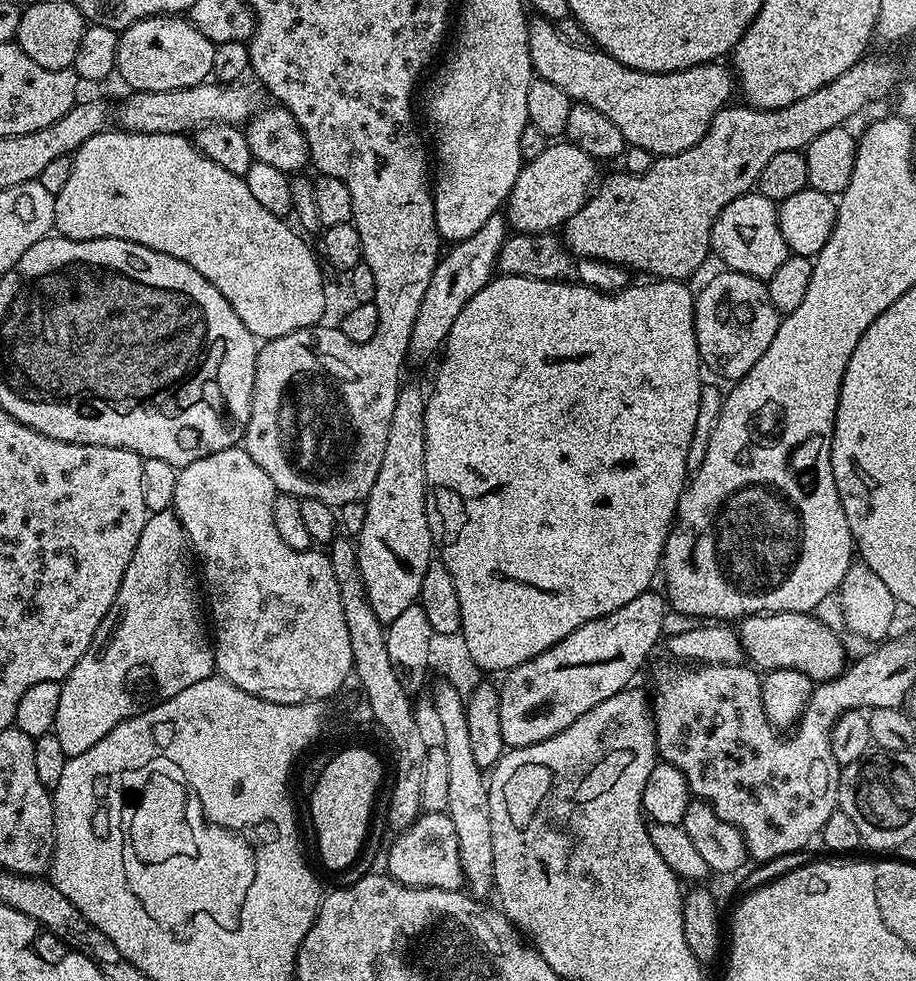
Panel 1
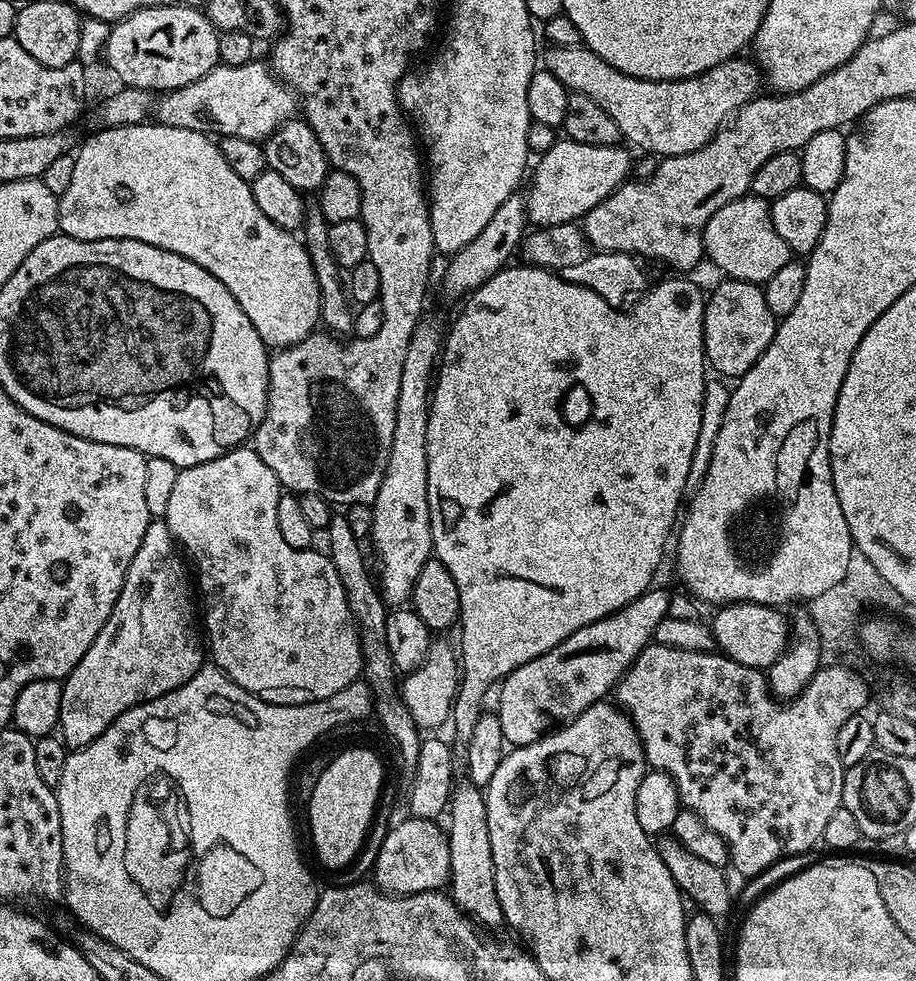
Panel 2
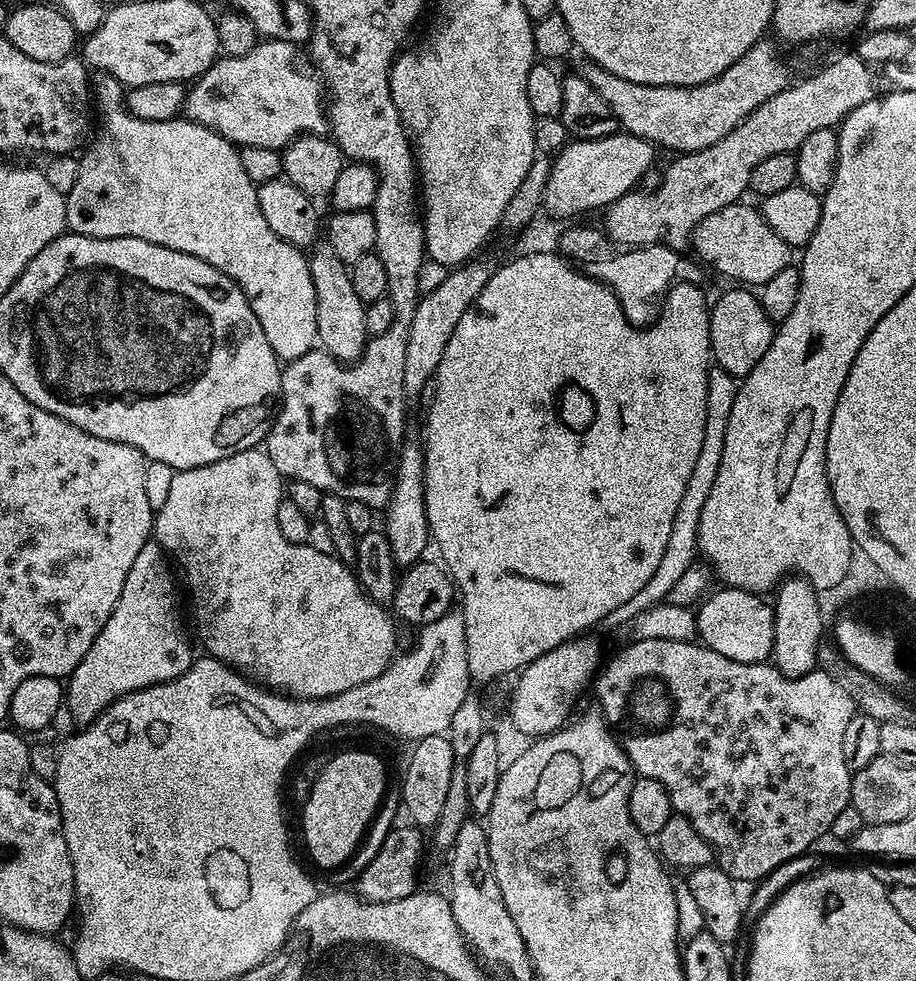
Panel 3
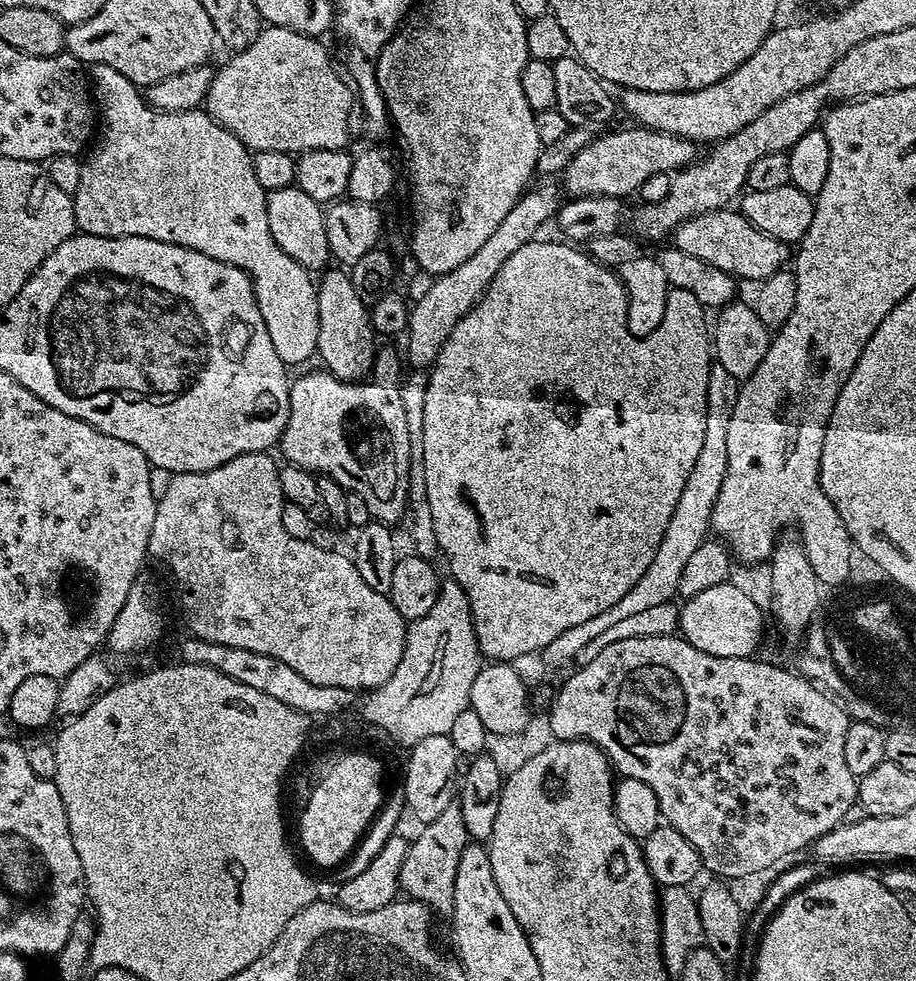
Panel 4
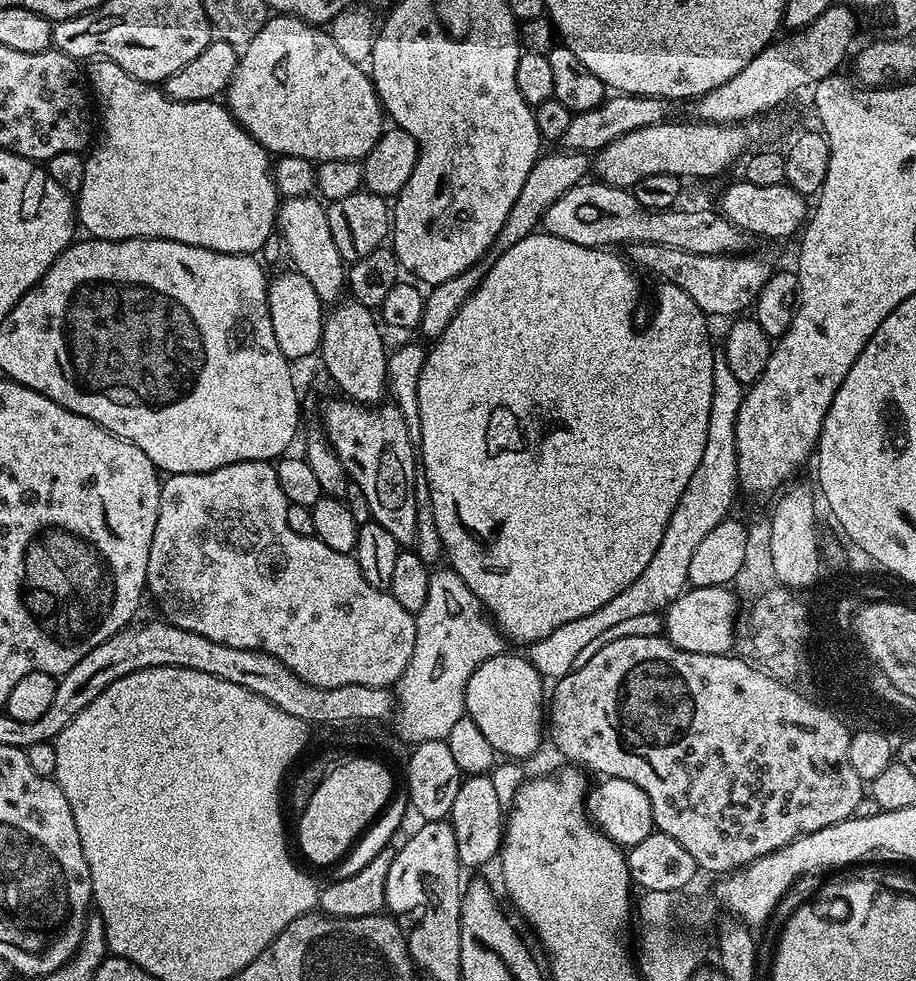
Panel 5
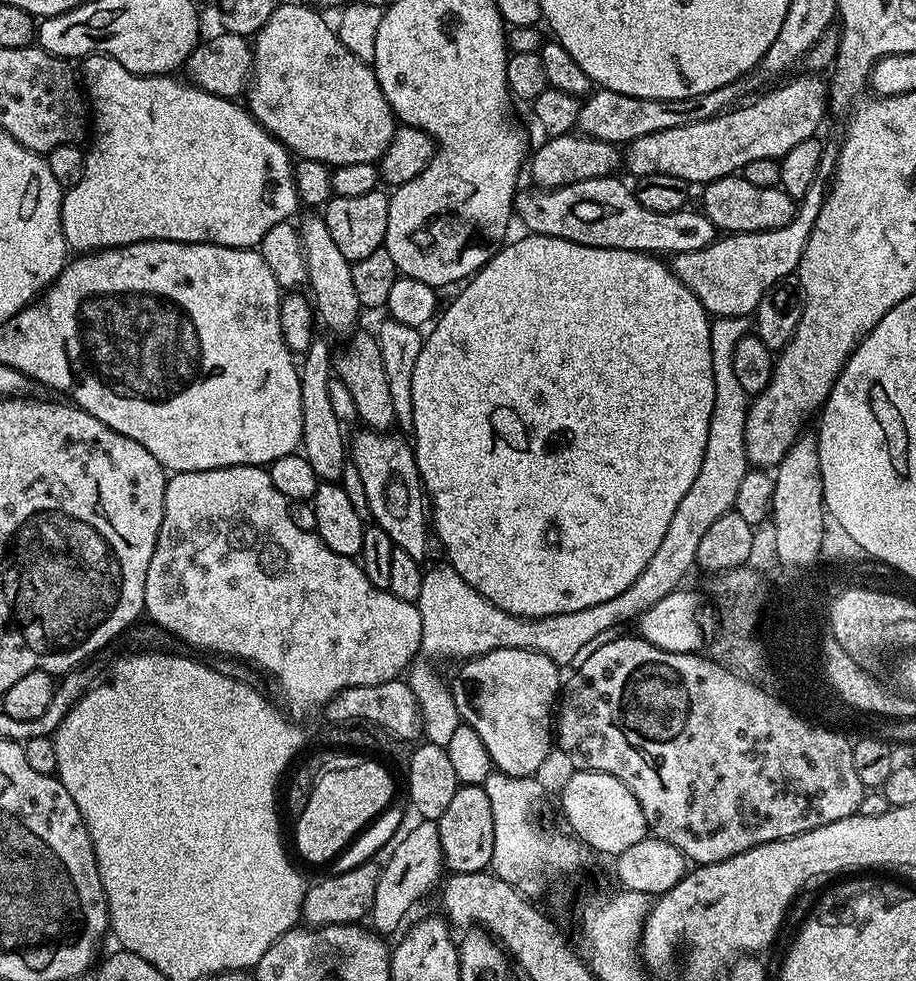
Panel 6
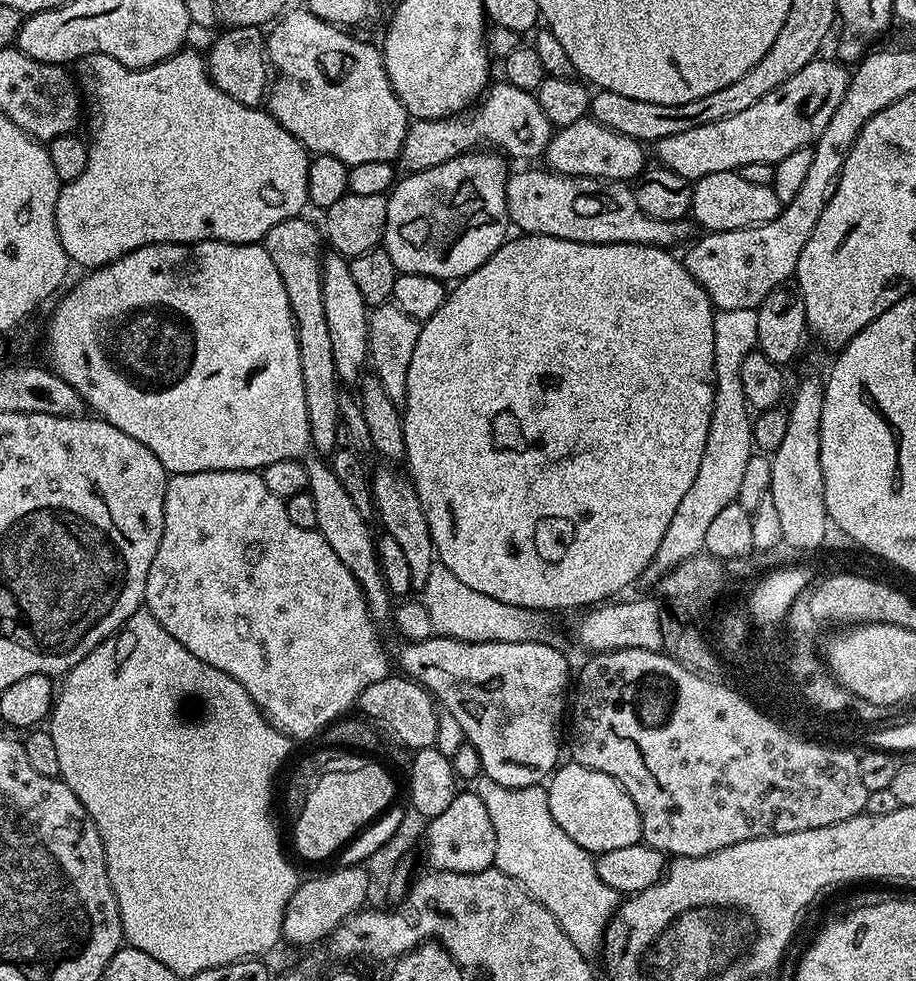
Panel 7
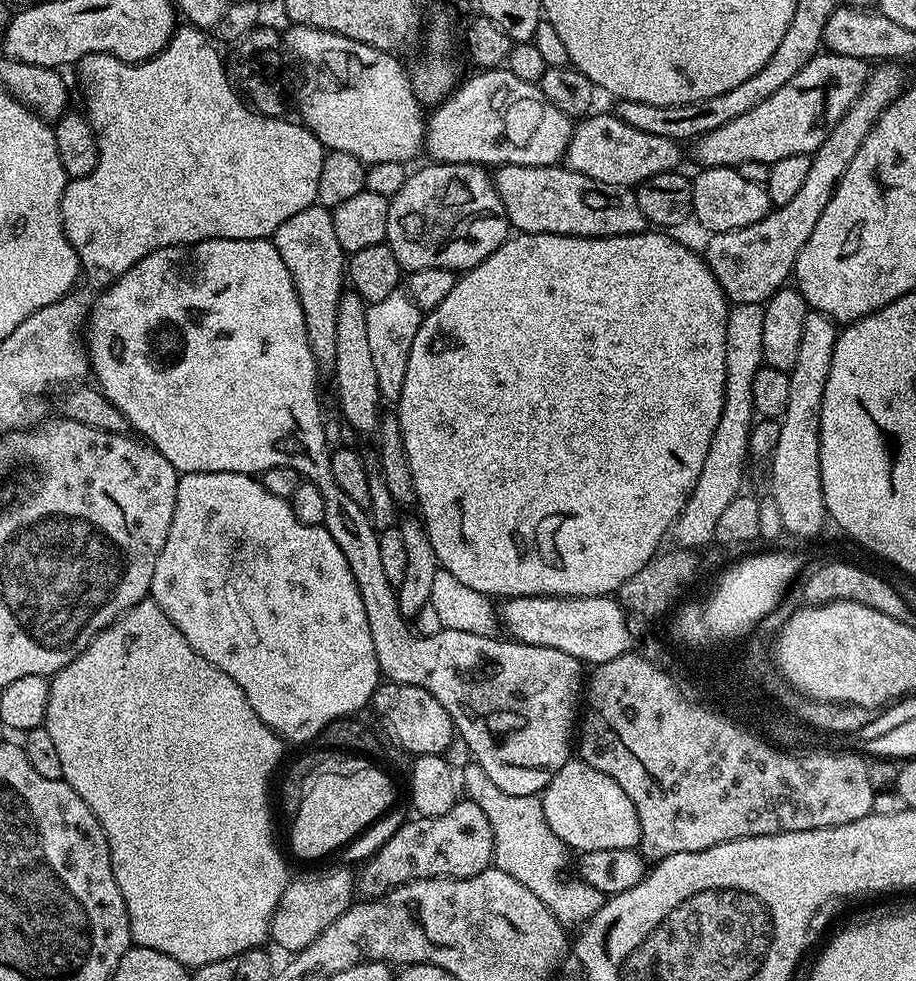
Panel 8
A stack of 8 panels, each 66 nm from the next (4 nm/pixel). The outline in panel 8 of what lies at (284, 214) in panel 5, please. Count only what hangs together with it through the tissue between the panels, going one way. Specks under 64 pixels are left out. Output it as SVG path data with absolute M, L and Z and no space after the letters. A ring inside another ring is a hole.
M348 290L338 302L337 312L338 326L335 336L338 337L338 342L334 342L334 377L336 376L336 396L340 399L340 412L354 431L372 434L380 427L382 397L366 335L368 309L357 292Z

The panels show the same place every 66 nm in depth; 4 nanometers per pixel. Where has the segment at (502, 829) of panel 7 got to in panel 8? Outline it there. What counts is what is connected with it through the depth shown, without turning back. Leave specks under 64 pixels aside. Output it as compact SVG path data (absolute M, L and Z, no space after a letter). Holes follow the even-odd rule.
M475 762L468 763L462 770L462 788L466 791L467 799L472 800L490 818L490 830L494 834L494 854L492 855L495 867L500 868L510 878L518 878L530 894L538 897L554 914L554 918L565 926L583 925L596 913L606 899L603 892L599 892L584 880L567 876L564 871L570 868L568 856L570 850L550 830L544 813L544 802L539 795L519 796L506 794L506 790L498 790L493 780L486 775L486 770Z

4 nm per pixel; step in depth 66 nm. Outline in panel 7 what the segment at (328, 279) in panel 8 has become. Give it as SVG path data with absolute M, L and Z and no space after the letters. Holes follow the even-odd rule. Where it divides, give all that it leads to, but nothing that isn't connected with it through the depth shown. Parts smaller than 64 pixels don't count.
M298 215L278 222L278 226L266 233L262 243L278 274L282 274L282 286L286 286L286 298L290 298L292 316L296 319L298 354L302 358L302 386L306 390L306 414L310 418L312 448L328 454L337 447L336 439L340 436L342 385L336 376L334 349L330 343L330 330L326 326L326 306L322 304L326 248L322 243L321 229L304 219L303 215Z

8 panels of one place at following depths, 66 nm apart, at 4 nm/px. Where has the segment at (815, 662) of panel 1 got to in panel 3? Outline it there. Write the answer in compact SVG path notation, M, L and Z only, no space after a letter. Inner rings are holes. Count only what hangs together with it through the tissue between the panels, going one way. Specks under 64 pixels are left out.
M724 586L719 590L721 592L714 594L712 592L695 609L699 643L722 654L722 658L730 658L734 662L765 663L772 655L772 643L774 642L776 614L773 605L769 601L767 604L764 601L767 599L763 595L747 592L741 588Z

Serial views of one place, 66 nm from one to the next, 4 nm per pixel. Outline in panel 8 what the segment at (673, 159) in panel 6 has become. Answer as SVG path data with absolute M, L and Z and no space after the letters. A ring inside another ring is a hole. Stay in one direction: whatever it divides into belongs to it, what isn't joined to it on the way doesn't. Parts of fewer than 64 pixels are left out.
M837 52L818 54L786 86L766 98L754 110L746 110L742 118L710 130L710 134L697 136L691 145L692 156L705 168L736 168L742 162L773 164L778 158L790 154L812 154L834 130L836 123L850 110L868 81L870 64L867 60L850 58Z

